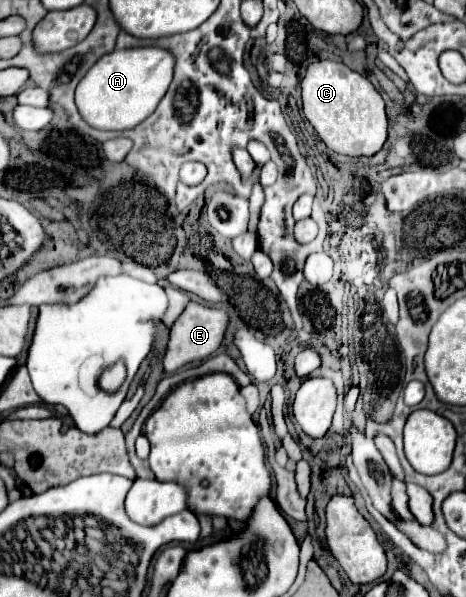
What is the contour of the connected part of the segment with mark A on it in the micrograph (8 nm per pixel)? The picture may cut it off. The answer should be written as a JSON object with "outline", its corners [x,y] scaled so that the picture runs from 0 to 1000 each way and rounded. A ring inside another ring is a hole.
{"outline":[[[343,79],[245,82],[240,89],[215,95],[163,149],[163,176],[180,203],[227,219],[292,213],[330,189],[343,166],[356,159],[373,129],[373,106],[373,92]]]}

